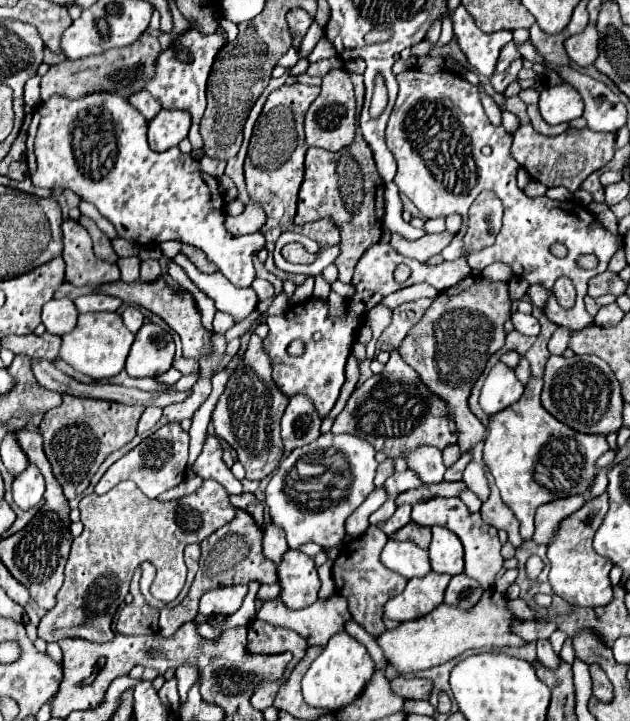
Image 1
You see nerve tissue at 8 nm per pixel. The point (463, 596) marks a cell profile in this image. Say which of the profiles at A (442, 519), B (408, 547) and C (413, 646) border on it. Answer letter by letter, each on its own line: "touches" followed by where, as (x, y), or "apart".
A: touches (474, 579)
B: apart
C: touches (464, 608)

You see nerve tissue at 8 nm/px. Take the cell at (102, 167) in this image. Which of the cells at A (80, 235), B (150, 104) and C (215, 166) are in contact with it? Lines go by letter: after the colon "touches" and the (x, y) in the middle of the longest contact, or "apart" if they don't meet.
A: apart
B: touches (137, 111)
C: touches (200, 167)

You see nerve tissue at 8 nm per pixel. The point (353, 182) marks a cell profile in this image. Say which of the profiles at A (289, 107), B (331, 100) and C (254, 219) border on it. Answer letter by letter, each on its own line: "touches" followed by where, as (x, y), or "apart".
A: touches (297, 201)
B: touches (337, 150)
C: apart

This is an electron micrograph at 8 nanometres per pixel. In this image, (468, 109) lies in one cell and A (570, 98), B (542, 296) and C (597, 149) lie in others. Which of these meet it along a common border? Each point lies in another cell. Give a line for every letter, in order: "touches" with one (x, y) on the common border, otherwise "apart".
A: apart
B: touches (547, 290)
C: touches (511, 153)

